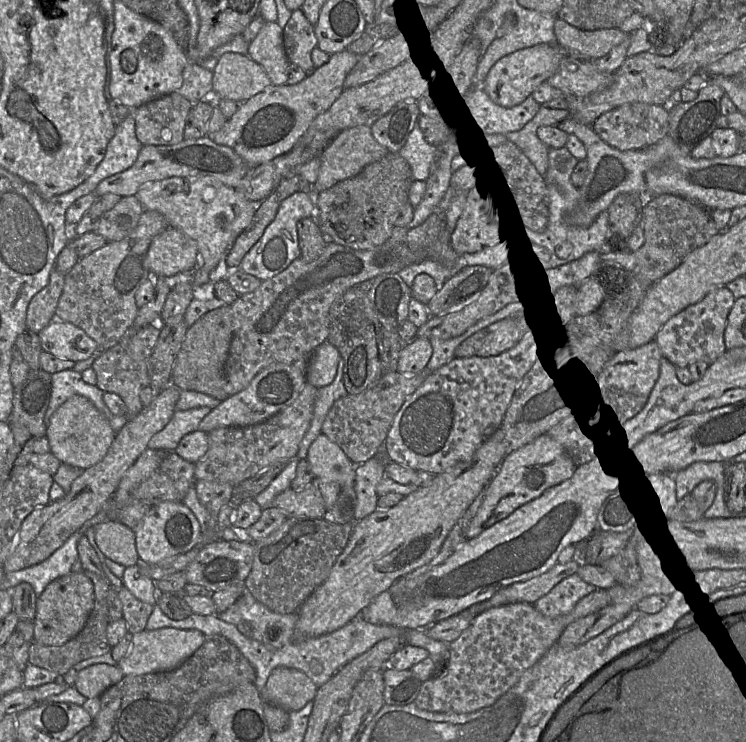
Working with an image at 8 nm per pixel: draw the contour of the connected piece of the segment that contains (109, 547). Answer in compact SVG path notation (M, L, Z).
M106 520L94 527L96 543L112 561L129 567L140 563L136 549L136 534L124 524Z

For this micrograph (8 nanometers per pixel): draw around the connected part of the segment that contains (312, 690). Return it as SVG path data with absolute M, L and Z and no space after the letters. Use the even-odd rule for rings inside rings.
M277 667L270 673L261 696L287 711L301 710L314 700L318 687L300 670Z

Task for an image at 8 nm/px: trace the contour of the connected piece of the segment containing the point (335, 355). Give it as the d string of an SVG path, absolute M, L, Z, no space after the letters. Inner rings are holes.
M327 340L310 356L306 368L306 382L316 388L329 385L335 379L340 353Z

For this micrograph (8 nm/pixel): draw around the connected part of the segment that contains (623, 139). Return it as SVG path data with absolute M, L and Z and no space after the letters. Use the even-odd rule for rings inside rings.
M625 103L603 113L591 127L604 142L613 148L621 151L642 149L656 144L668 135L669 109L665 105Z

